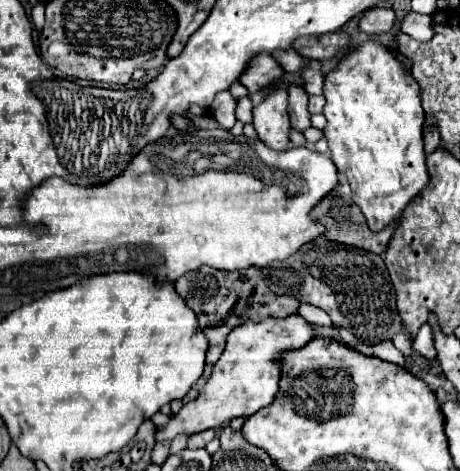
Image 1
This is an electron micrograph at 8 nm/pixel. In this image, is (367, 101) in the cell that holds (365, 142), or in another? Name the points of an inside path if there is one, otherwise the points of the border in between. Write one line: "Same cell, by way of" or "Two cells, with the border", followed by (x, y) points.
Same cell, by way of (362, 120)

